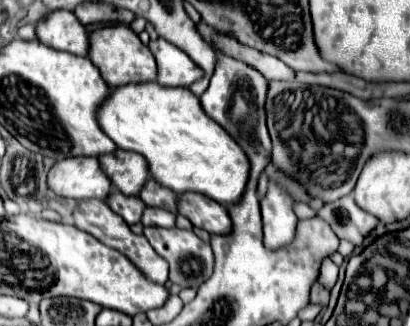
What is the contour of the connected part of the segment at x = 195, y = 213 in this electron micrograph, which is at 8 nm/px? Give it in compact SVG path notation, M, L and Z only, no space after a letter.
M179 196L179 214L187 216L193 226L209 234L227 236L233 232L229 210L215 200L207 200L207 196Z

